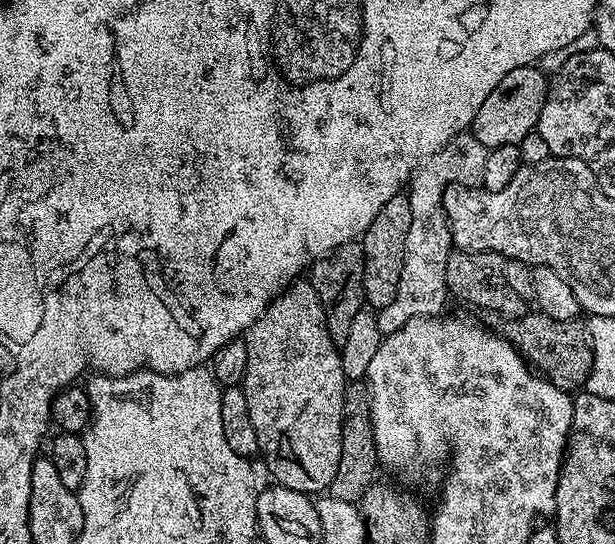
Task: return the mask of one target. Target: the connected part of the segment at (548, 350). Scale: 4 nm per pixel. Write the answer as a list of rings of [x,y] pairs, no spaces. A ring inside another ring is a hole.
[[[530,312],[521,318],[510,318],[504,325],[503,337],[542,378],[560,390],[577,392],[584,387],[593,367],[593,345],[589,342],[586,327],[580,321],[551,320],[551,316],[546,314]]]

